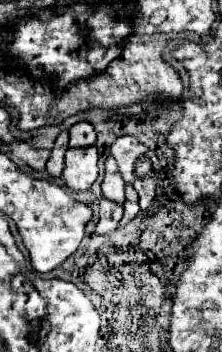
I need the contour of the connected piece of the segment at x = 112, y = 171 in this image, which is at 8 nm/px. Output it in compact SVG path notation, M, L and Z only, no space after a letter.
M108 157L108 159L106 159L102 193L104 193L104 197L108 197L108 199L112 199L112 201L118 201L118 205L124 203L124 181L122 181L122 177L120 177L120 173L118 173L118 167L116 167L114 157Z

